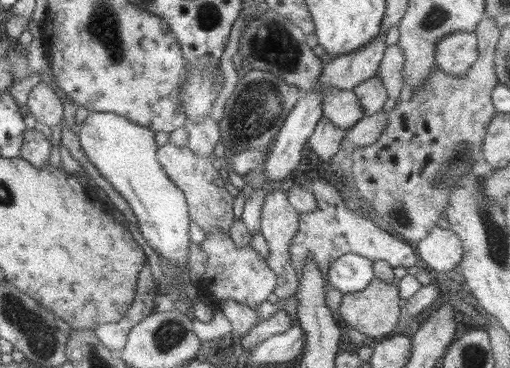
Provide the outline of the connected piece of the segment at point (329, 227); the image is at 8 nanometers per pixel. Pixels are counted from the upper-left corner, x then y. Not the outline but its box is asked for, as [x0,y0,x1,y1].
[289,178,419,280]

